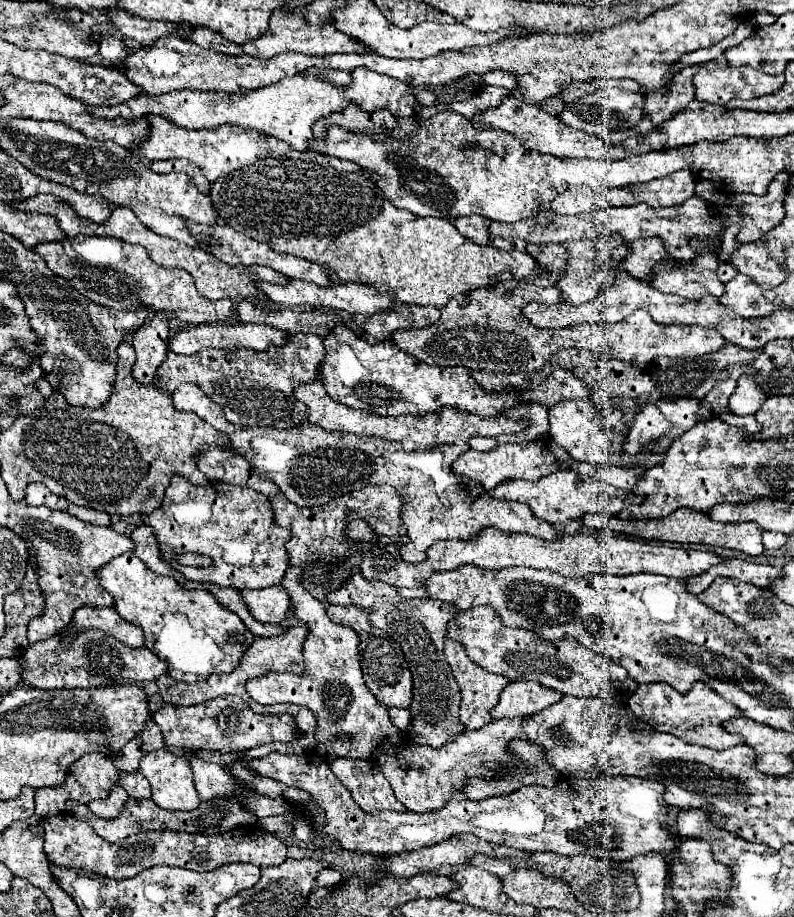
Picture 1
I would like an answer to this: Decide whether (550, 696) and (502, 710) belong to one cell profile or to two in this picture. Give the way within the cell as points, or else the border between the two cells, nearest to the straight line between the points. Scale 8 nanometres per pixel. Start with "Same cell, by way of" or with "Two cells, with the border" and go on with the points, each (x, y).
Same cell, by way of (540, 703)

